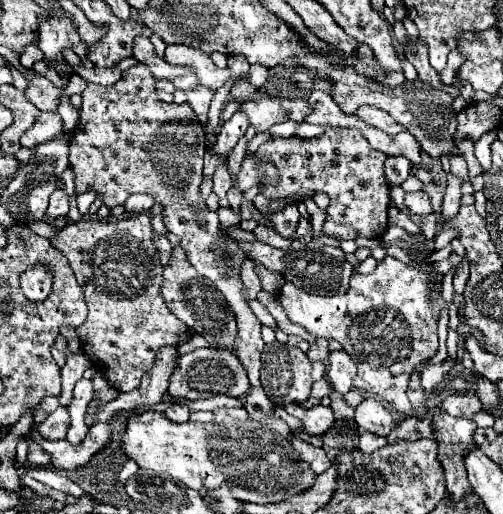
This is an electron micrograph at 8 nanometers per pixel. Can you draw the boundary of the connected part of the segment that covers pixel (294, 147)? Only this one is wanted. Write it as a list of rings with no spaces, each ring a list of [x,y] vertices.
[[[328,127],[320,137],[302,139],[302,137],[272,137],[264,145],[258,147],[256,155],[260,159],[270,159],[276,163],[280,171],[280,185],[274,187],[260,187],[260,193],[268,199],[282,199],[288,195],[298,195],[298,199],[306,197],[314,191],[324,191],[330,197],[330,207],[326,209],[326,223],[324,233],[336,235],[340,239],[356,239],[356,237],[380,237],[388,227],[388,207],[390,207],[390,187],[384,175],[384,161],[386,155],[378,149],[372,149],[368,141],[360,135],[358,129],[346,127]]]

